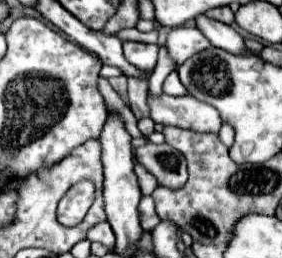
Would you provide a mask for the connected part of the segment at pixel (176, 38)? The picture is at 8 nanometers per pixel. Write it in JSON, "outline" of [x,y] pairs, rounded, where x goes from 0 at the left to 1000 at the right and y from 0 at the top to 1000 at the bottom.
{"outline":[[[617,105],[589,151],[589,190],[610,236],[624,244],[624,267],[660,229],[674,229],[674,213],[695,213],[702,198],[723,198],[738,182],[745,159],[695,105]]]}

